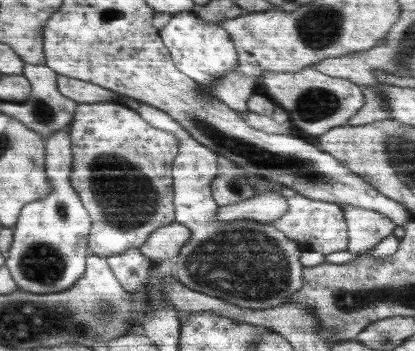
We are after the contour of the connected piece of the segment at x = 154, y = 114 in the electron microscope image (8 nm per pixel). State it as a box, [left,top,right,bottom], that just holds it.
[118,93,304,310]

